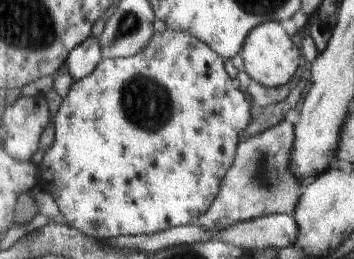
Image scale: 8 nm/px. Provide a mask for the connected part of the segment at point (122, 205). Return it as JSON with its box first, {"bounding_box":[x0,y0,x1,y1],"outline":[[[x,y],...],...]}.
{"bounding_box":[38,30,251,241],"outline":[[[169,30],[154,32],[149,46],[136,55],[125,58],[101,59],[100,63],[89,73],[89,76],[74,80],[67,96],[55,115],[51,115],[55,136],[51,148],[47,148],[43,159],[38,165],[40,169],[38,185],[49,192],[55,200],[67,224],[89,236],[101,241],[108,241],[120,236],[137,236],[140,234],[155,234],[162,230],[179,225],[189,225],[207,212],[217,198],[221,188],[221,180],[233,164],[236,148],[239,146],[239,133],[251,122],[251,106],[243,89],[237,89],[233,79],[227,74],[224,58],[217,56],[205,42],[195,38],[189,32]]]}

